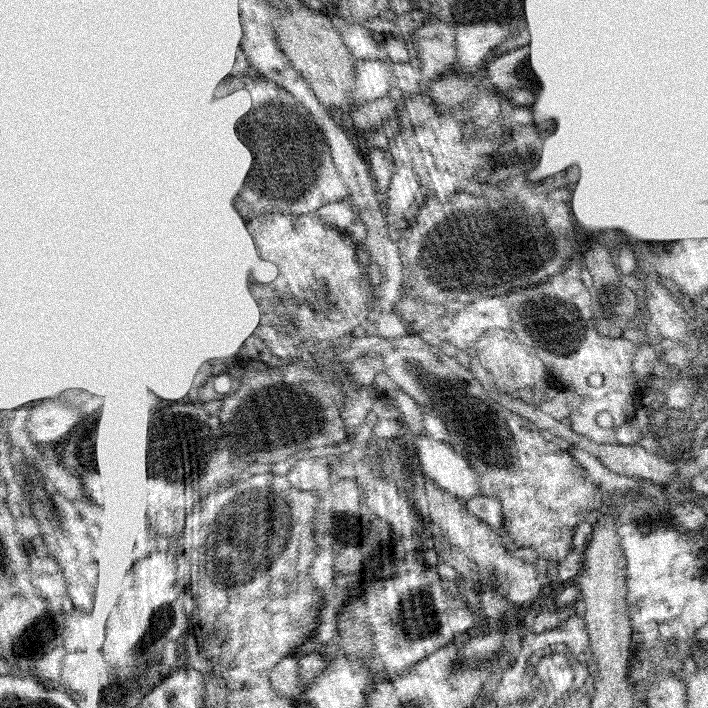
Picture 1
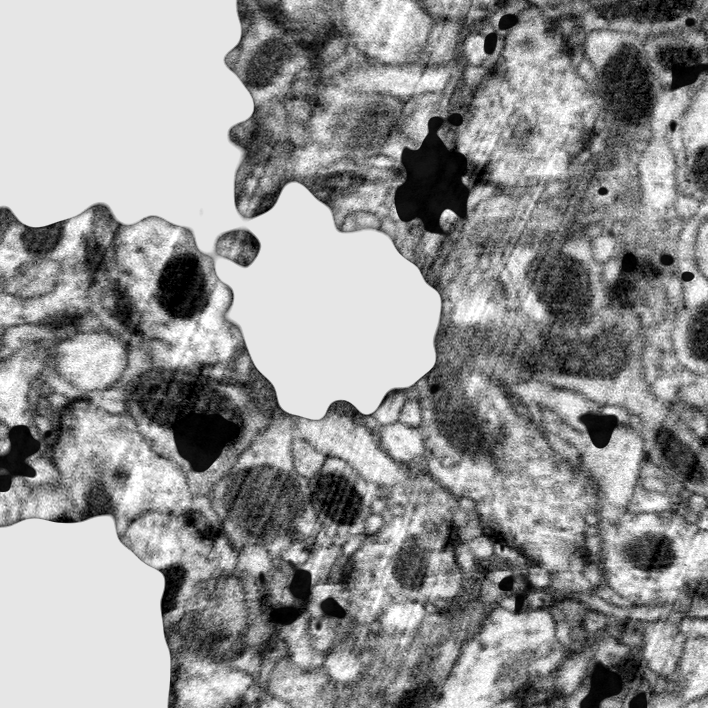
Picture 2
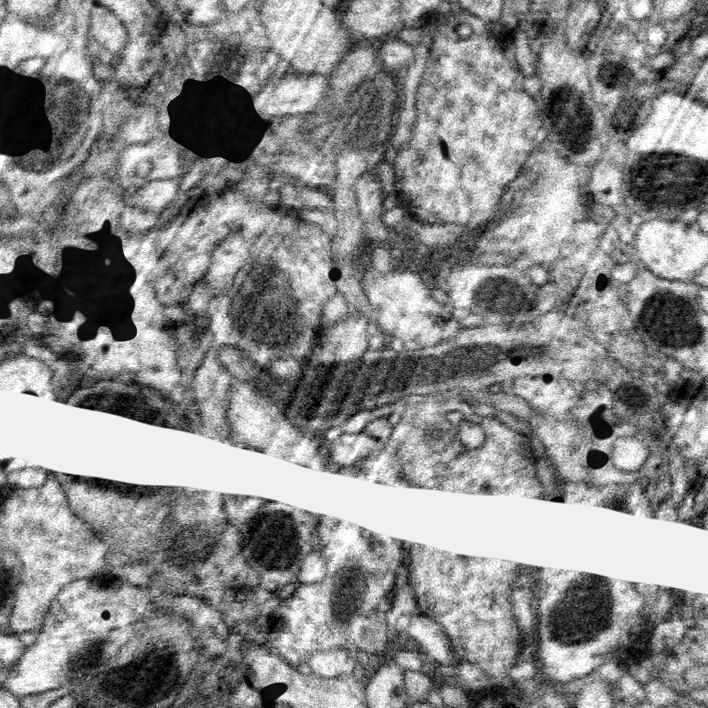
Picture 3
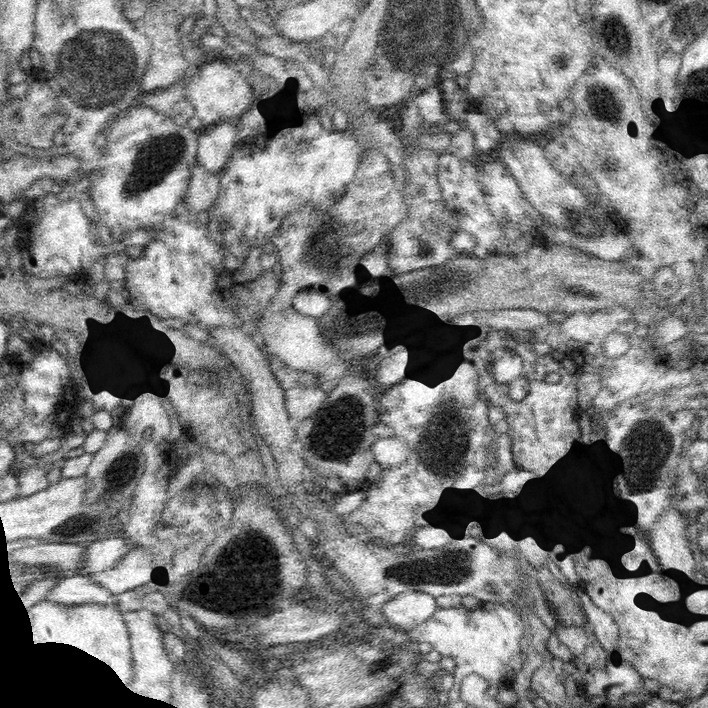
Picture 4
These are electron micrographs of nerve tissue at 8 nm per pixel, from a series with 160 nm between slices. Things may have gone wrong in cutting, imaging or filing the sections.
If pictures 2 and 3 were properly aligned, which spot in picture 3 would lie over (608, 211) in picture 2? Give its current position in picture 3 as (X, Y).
(550, 233)

